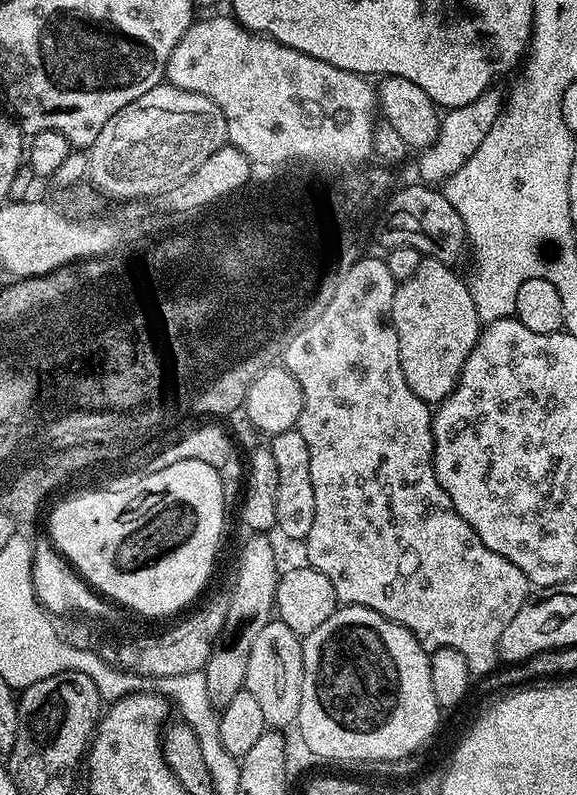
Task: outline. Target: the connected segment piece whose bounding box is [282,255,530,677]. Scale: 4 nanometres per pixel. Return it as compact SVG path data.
M365 255L351 267L347 279L340 281L336 300L327 308L327 312L317 311L313 315L313 320L299 329L284 350L283 367L287 368L302 390L302 414L298 430L302 438L306 438L306 446L310 446L310 482L314 482L314 526L310 526L310 534L306 541L307 563L322 574L326 574L326 578L330 578L337 601L341 605L360 604L382 614L387 620L410 630L423 648L458 650L458 654L466 658L469 673L473 677L484 676L487 672L494 671L496 664L498 665L502 630L510 626L510 618L514 618L514 614L518 614L518 610L522 610L522 606L528 601L530 585L526 574L522 574L522 570L518 570L514 562L502 558L502 554L494 554L494 550L490 550L490 546L486 546L482 538L474 534L474 530L461 518L458 510L454 510L446 490L442 490L438 482L432 465L434 412L422 398L418 398L418 394L414 394L414 390L410 390L398 358L398 334L390 319L397 283L398 281L390 274L387 259L380 257L379 260L376 256Z

